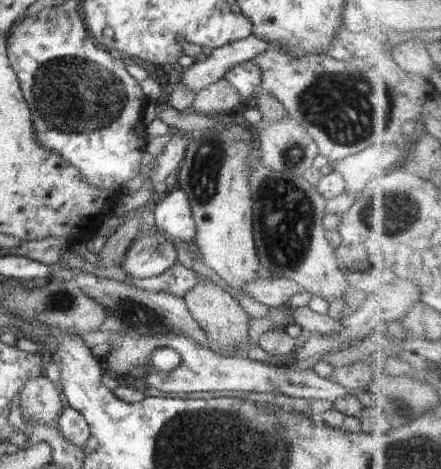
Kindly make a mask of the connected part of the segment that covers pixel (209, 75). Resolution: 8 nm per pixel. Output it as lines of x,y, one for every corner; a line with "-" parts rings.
253,35
243,40
235,40
213,49
206,61
195,60
190,67
183,68
184,71
178,80
189,90
198,93
210,84
223,79
234,66
251,60
269,48
271,44

